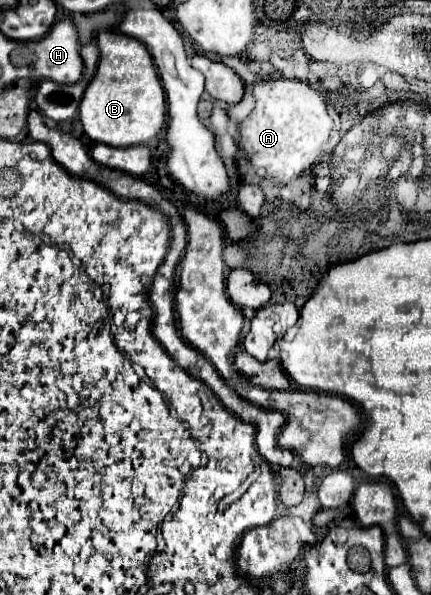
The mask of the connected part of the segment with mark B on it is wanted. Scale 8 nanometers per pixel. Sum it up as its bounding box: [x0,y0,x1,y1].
[79,32,167,148]

